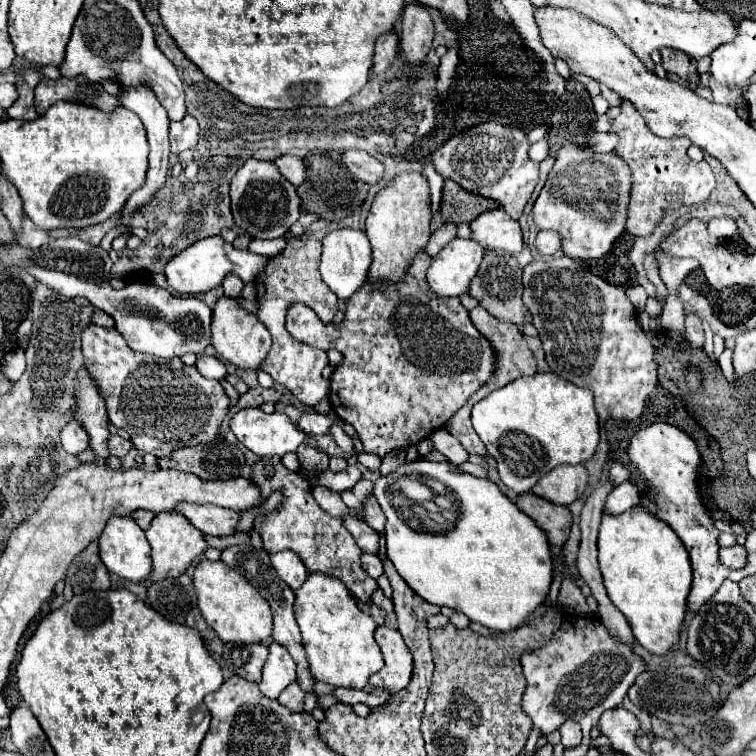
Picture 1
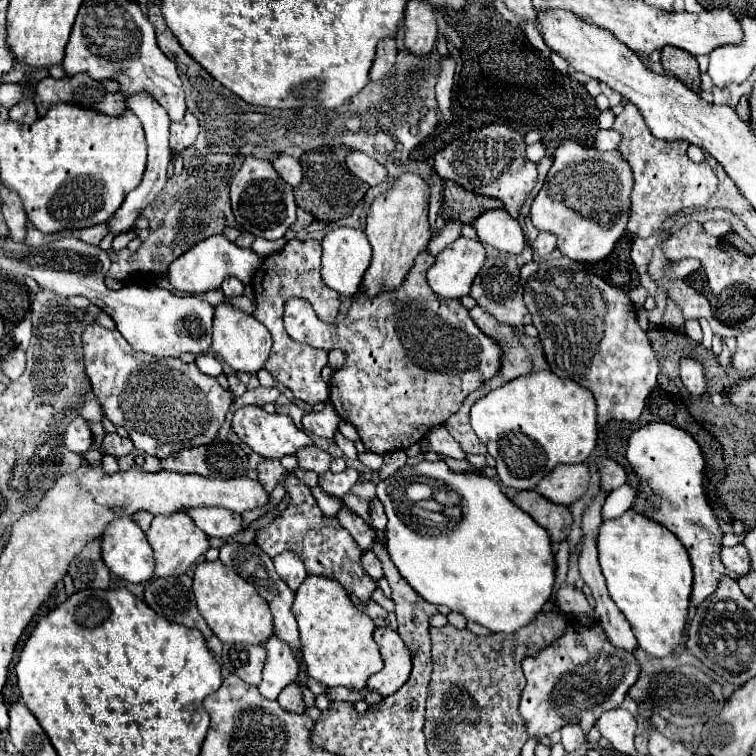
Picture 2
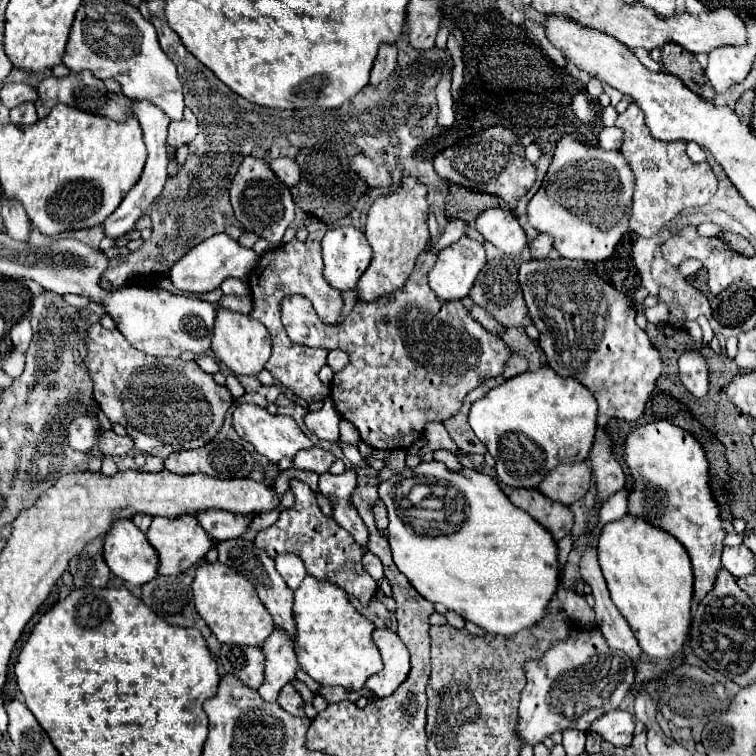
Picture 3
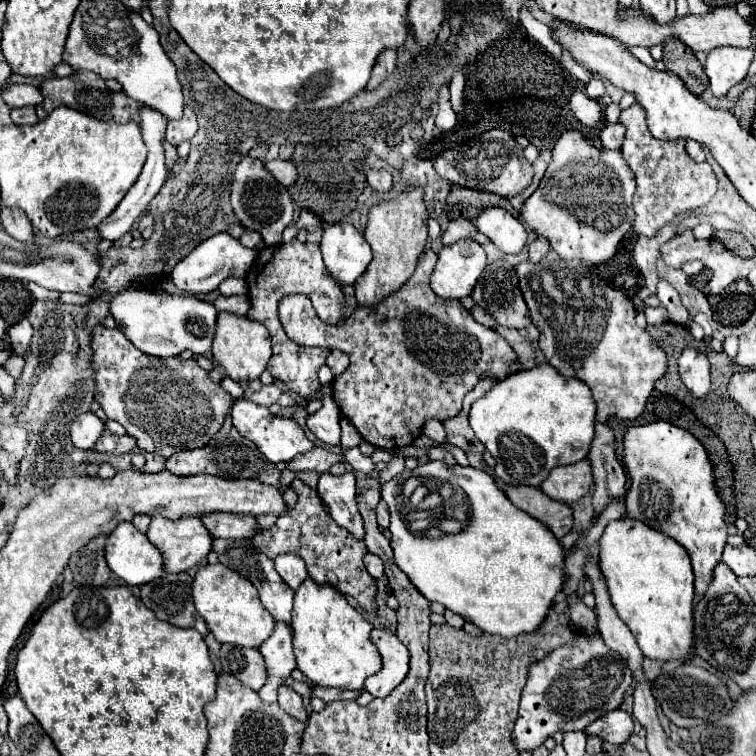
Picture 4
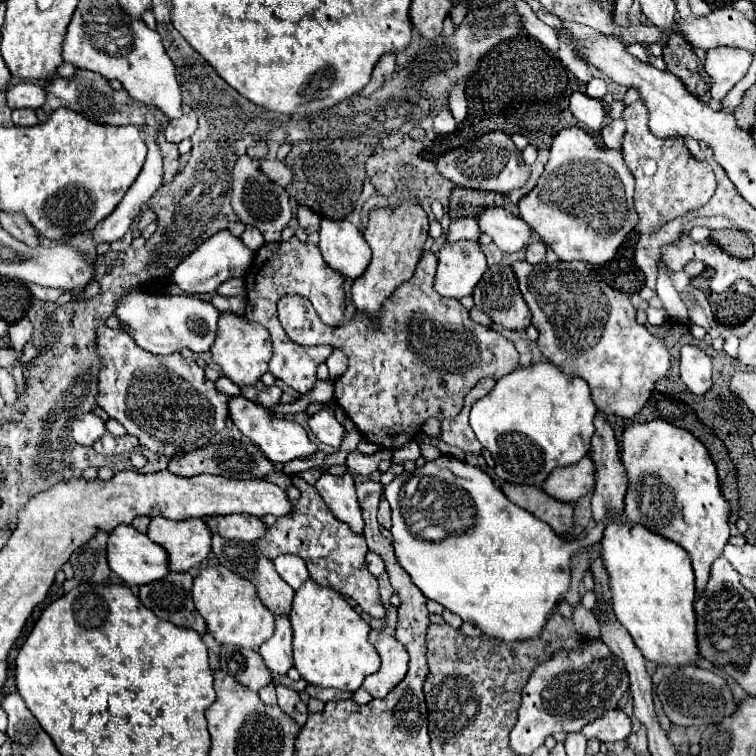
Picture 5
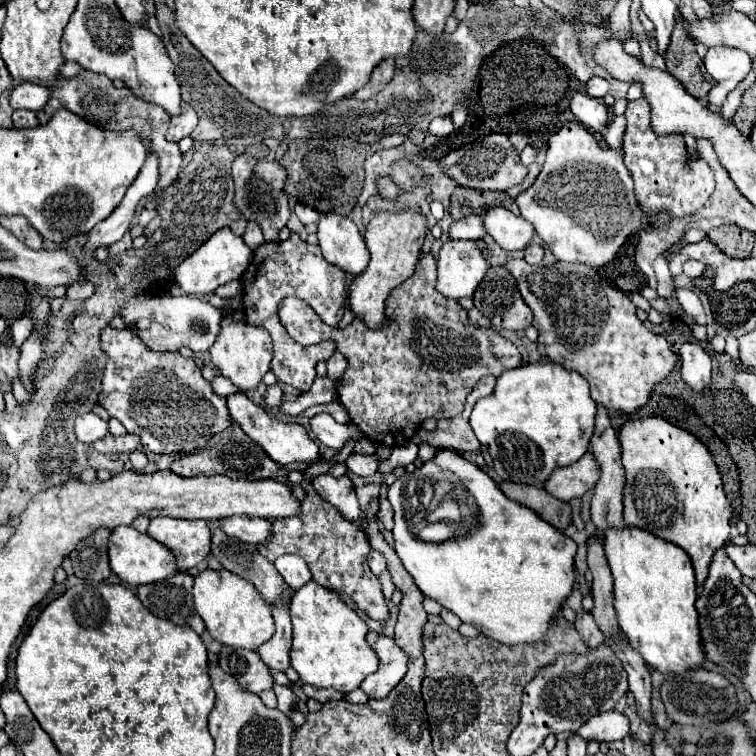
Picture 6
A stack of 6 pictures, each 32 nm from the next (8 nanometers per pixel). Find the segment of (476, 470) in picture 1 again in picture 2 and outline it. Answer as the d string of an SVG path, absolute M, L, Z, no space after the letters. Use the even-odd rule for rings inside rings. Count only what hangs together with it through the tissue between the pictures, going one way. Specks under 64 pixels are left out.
M440 454L441 460L444 461L452 470L455 472L474 472L483 474L482 471L478 468L476 468L474 465L470 464L469 462L466 462L465 460L459 461L454 460L452 458L448 458L447 456L444 456L443 454Z

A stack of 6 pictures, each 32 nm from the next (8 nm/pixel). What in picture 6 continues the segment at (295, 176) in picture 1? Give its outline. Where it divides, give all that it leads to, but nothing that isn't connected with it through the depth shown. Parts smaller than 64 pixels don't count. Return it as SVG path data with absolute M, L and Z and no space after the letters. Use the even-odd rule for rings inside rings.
M260 160L254 168L256 176L260 176L264 182L272 184L274 188L284 188L286 184L286 170L280 166L280 162L268 162L268 160Z

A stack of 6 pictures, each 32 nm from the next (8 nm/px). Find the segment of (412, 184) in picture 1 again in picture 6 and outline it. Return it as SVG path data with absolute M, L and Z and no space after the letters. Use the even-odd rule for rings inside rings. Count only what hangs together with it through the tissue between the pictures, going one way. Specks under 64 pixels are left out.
M400 210L400 212L374 212L364 238L370 250L370 262L362 274L358 274L350 286L350 306L358 318L368 324L368 328L380 328L384 320L384 302L390 292L408 280L414 274L414 268L422 254L422 244L426 238L428 220L418 210Z

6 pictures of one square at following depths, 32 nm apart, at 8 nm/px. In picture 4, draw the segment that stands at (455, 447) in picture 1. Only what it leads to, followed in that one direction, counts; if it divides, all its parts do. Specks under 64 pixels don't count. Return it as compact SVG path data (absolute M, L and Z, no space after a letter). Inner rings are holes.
M428 420L424 424L424 430L422 430L434 444L448 444L446 440L446 430L442 426L442 422L436 422L436 420Z

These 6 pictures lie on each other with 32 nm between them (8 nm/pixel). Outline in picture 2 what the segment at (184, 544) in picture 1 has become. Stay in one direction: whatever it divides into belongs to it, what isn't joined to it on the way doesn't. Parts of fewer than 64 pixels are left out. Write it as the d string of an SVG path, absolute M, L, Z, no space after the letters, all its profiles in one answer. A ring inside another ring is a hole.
M172 514L172 516L154 516L152 526L146 532L146 538L154 550L154 578L166 578L166 576L180 576L184 574L208 548L208 536L184 514Z

